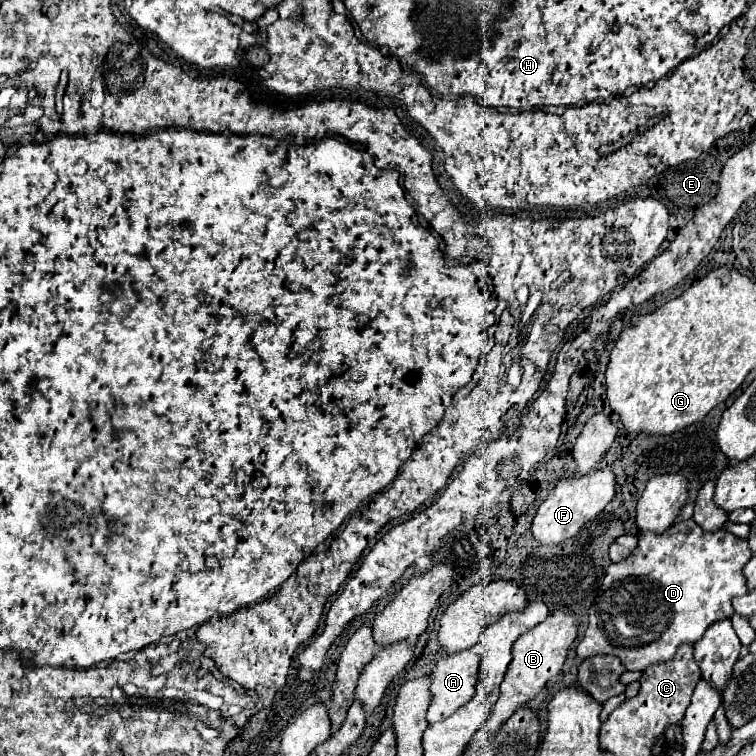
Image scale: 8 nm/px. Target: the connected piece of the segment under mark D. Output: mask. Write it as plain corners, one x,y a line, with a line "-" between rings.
682,520
670,526
666,534
640,534
640,544
626,560
610,564
602,590
588,610
588,628
576,646
578,658
594,654
614,654
626,670
646,670
658,662
674,658
678,646
694,644
714,622
732,618
732,598
748,592
744,566
750,560
748,542
726,532
704,532
694,520

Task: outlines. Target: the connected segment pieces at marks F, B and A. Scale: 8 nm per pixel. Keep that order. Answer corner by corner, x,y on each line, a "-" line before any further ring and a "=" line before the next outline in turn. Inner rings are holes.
594,470
590,474
574,474
572,478
560,480
548,498
540,504
532,522
532,536
542,546
556,546
564,540
576,538
586,522
594,520
604,506
614,498
614,474
608,470
=
556,610
542,624
534,626
532,630
528,630
526,634
522,634
514,642
514,646
512,646
512,662
510,662
510,666
506,670
506,676
504,676
502,684
500,684
500,694
498,694
498,700
494,702
492,714
484,724
486,732
494,734
496,730
500,730
502,724
520,706
526,706
530,700
534,700
538,696
538,692
546,686
546,682
562,670
568,648
576,640
576,626
578,626
578,622
568,610
=
468,648
468,650
462,650
454,656
446,656
446,658
440,658
436,668
432,670
432,704
430,704
430,710
426,714
426,720
428,724
436,724
436,722
442,722
446,720
448,716
452,716
458,708
462,708
464,704
468,704
474,696
474,688
476,688
476,682
478,682
478,664
480,664
480,656
476,654
474,648

